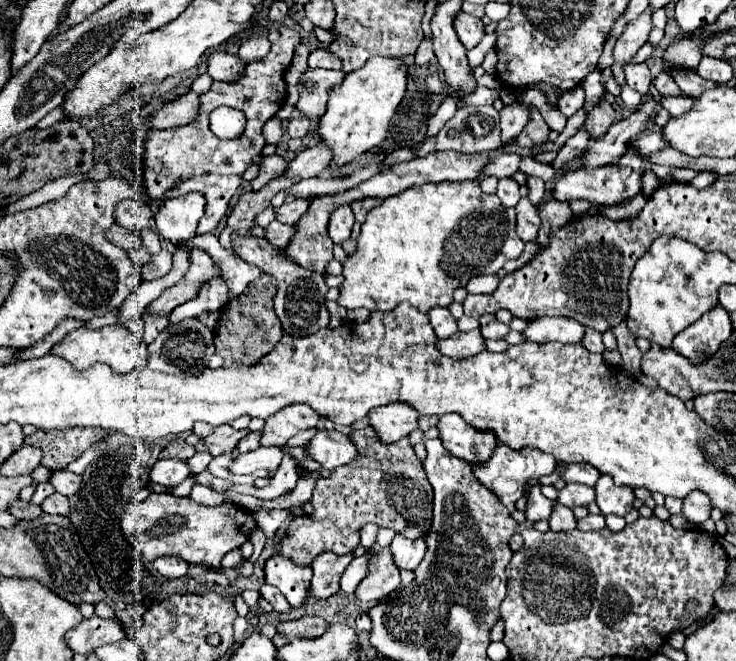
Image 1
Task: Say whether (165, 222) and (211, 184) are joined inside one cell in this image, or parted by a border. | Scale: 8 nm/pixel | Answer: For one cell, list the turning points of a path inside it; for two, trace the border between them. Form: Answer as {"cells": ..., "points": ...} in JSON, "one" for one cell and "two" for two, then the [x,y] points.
{"cells":"two","points":[[161,202],[164,202],[166,199],[187,195],[191,192],[200,192],[204,195],[206,210],[196,229],[195,236]]}

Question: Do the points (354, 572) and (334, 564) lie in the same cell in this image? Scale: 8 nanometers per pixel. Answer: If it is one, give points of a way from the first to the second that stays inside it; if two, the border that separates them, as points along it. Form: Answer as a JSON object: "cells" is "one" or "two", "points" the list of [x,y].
{"cells":"two","points":[[340,590],[339,582],[341,576],[344,574],[346,567],[348,567],[348,565],[355,558]]}

